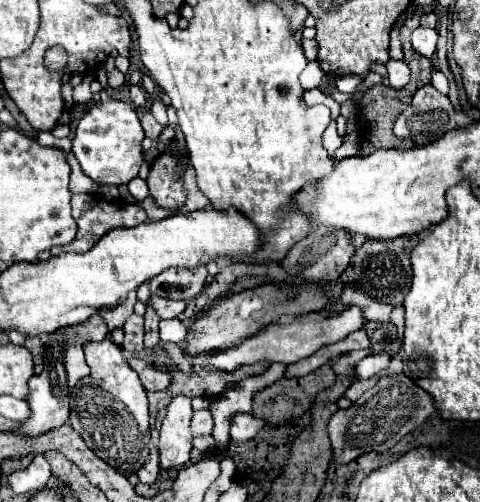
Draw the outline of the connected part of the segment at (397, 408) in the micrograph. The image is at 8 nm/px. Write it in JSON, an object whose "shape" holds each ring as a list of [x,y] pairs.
{"shape":[[[406,375],[380,377],[374,387],[370,387],[356,403],[352,403],[352,407],[336,411],[330,419],[328,425],[334,461],[344,465],[370,451],[390,451],[402,437],[406,437],[434,413],[436,409],[430,395],[414,385],[414,381],[410,381]]]}

